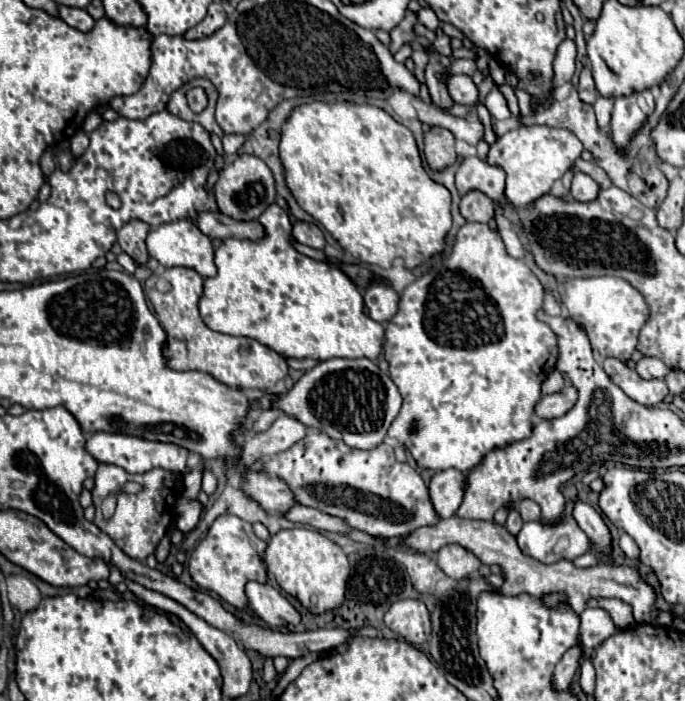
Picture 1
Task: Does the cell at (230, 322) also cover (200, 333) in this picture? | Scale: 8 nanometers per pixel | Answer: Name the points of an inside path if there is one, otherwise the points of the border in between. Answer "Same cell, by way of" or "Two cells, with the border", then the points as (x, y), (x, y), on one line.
Two cells, with the border (204, 278), (203, 294), (199, 299), (199, 311), (205, 325), (214, 332), (256, 339), (259, 343), (266, 345), (269, 349), (273, 349), (276, 352)

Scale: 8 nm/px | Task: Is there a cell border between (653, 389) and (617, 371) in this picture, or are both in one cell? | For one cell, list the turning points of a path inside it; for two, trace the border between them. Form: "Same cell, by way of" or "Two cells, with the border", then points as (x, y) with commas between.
Same cell, by way of (632, 387)

